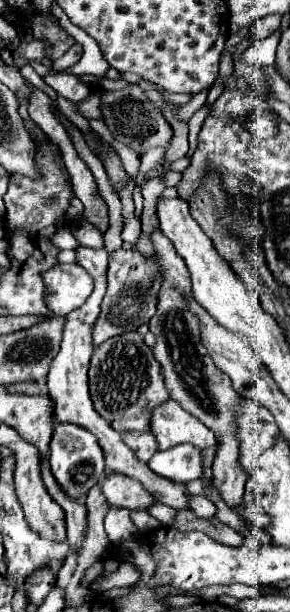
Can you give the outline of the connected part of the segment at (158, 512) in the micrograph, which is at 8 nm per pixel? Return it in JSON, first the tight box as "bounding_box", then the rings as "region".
{"bounding_box":[149,503,175,525],"region":[[[153,503],[149,509],[149,515],[153,515],[155,519],[159,519],[163,525],[169,525],[173,521],[173,515],[175,515],[175,509],[163,505],[163,503]]]}

